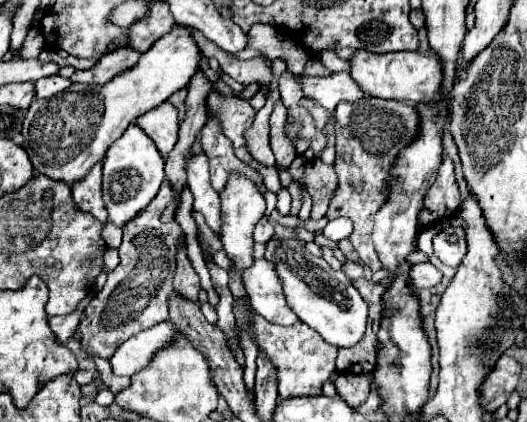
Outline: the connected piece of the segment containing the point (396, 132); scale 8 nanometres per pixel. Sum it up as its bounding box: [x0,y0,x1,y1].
[327,99,417,271]

